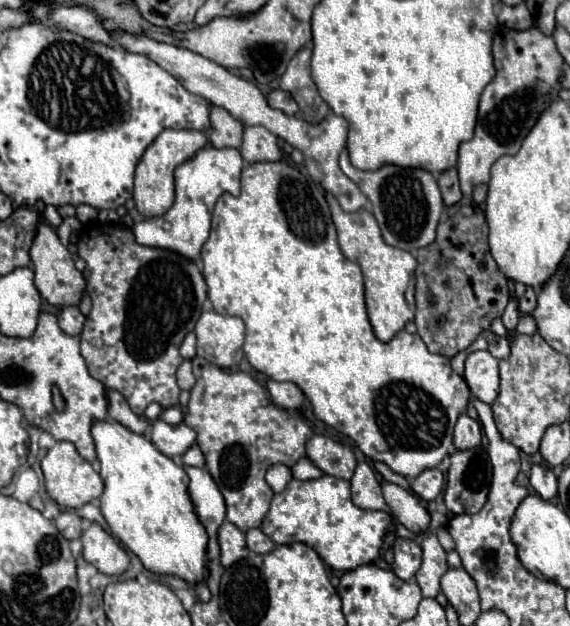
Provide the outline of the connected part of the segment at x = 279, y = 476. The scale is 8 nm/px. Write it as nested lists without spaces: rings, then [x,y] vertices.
[[[274,464],[266,472],[266,482],[274,492],[282,492],[290,480],[292,480],[292,472],[284,464]]]

